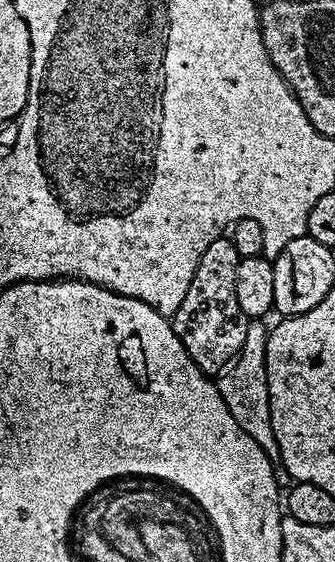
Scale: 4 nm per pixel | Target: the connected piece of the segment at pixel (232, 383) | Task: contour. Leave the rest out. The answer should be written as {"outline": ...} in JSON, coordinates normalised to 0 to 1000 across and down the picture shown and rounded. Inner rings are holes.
{"outline":[[[779,569],[743,573],[737,598],[725,605],[725,619],[707,628],[701,642],[645,674],[648,696],[666,705],[690,740],[701,740],[701,754],[785,797],[785,804],[809,819],[836,817],[833,790],[821,783],[821,769],[809,762],[809,719],[797,690],[797,605],[803,587]]]}

